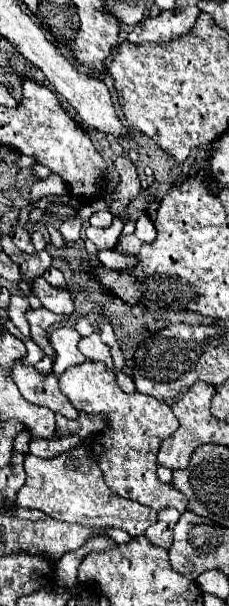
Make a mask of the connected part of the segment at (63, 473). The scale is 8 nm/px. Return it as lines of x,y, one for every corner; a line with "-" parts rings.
84,442
78,448
62,452
60,456
42,460
32,454
26,454
24,470
26,470
26,484
16,494
16,506
40,510
56,520
80,524
86,528
122,528
130,536
140,536
146,532
148,526
156,522
156,512
152,508
136,504
118,496
114,490
106,486
102,480
102,472
98,468
102,446
98,442

